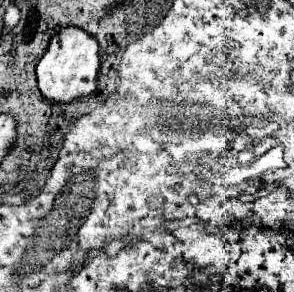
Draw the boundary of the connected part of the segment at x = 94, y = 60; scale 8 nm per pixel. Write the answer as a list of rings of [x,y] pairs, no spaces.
[[[62,28],[50,42],[46,54],[36,66],[38,88],[46,104],[68,104],[76,98],[86,98],[96,90],[96,78],[100,72],[98,42],[80,28]]]

